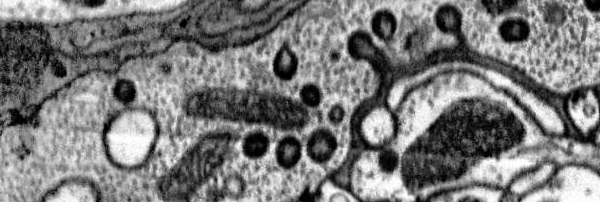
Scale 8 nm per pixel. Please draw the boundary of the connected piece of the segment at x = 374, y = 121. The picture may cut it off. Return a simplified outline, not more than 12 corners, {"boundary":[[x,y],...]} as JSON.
{"boundary":[[374,103],[358,121],[368,147],[382,147],[394,137],[394,115]]}

